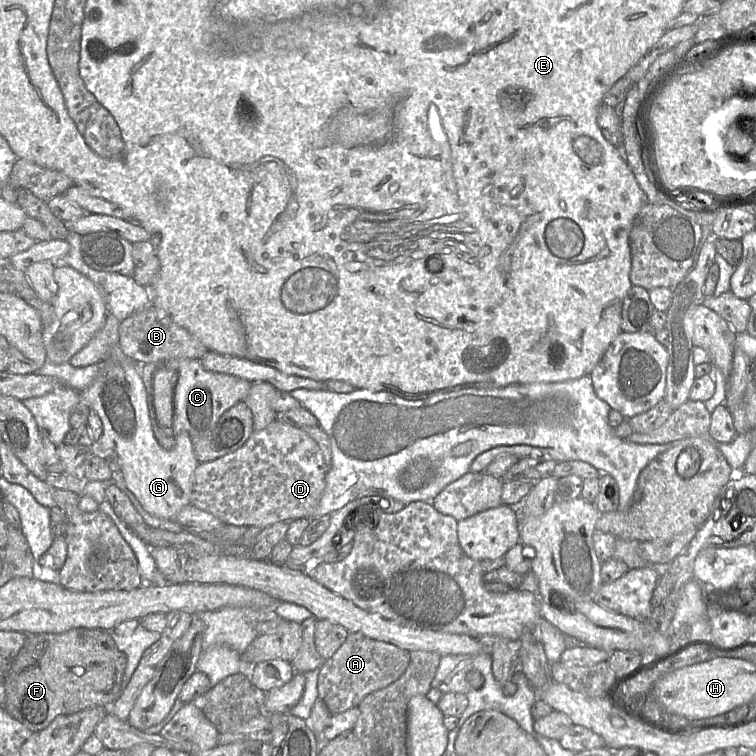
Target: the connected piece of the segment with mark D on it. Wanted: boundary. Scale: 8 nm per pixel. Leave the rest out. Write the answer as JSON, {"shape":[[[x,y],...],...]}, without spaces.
{"shape":[[[276,419],[266,428],[254,431],[246,443],[233,453],[217,458],[210,462],[199,463],[194,472],[194,485],[191,494],[190,504],[211,513],[220,519],[224,524],[231,524],[236,526],[246,527],[269,527],[277,522],[291,522],[298,518],[311,517],[318,507],[322,494],[325,489],[325,476],[327,473],[327,466],[324,460],[322,451],[318,444],[301,428],[290,425],[281,419]]]}

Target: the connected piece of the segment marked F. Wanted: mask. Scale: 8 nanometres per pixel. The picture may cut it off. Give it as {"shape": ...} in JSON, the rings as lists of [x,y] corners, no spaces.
{"shape":[[[75,628],[61,633],[27,635],[5,676],[5,701],[1,706],[32,732],[45,729],[59,715],[73,714],[95,706],[108,708],[120,694],[127,657],[117,648],[111,631]]]}

